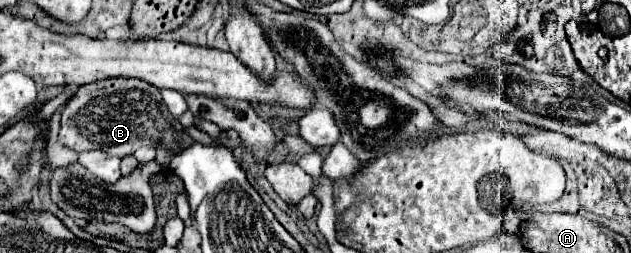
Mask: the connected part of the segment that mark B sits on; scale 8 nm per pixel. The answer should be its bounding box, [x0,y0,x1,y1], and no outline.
[59,77,195,167]

